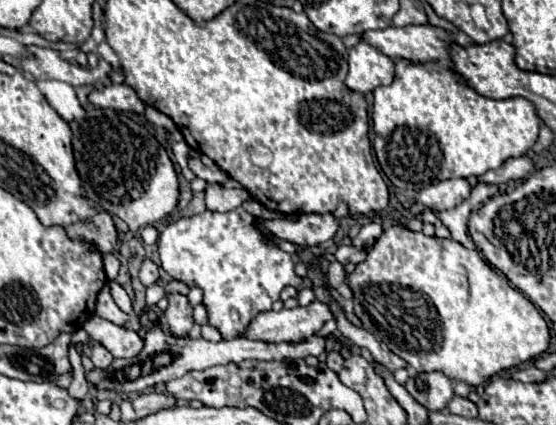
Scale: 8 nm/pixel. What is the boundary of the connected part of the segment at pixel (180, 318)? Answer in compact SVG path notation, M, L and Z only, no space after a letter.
M167 293L169 307L165 309L167 323L177 337L187 337L193 327L193 307L187 303L187 297L179 293Z

